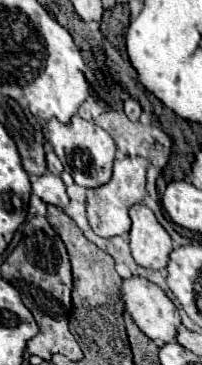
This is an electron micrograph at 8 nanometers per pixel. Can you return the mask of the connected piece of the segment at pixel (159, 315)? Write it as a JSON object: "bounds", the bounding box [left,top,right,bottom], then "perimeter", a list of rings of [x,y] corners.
{"bounds":[120,275,180,343],"perimeter":[[[134,275],[122,281],[120,297],[126,313],[130,313],[132,321],[144,335],[148,335],[152,341],[162,339],[164,343],[176,339],[180,315],[176,305],[158,285]]]}

